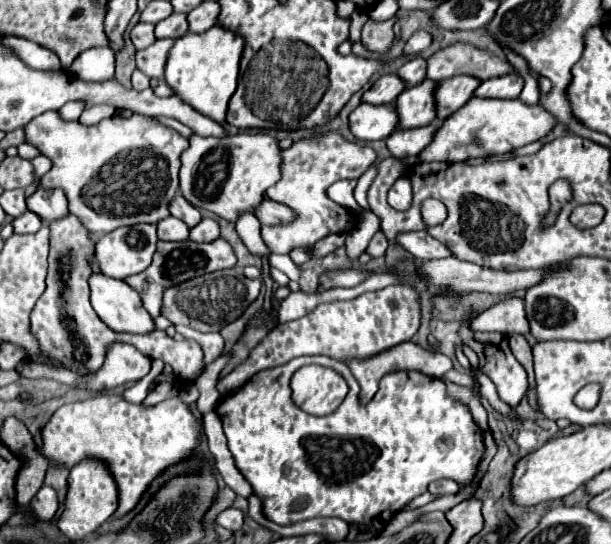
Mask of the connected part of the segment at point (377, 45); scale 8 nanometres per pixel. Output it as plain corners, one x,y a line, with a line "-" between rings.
390,18
386,22
366,22
364,28
362,28
362,42
364,46
368,46
370,50
376,50
376,52
386,52
392,44
392,38
394,38
394,32
392,32
392,24
394,24
396,18

